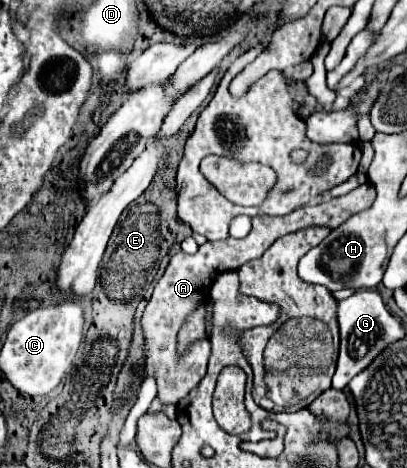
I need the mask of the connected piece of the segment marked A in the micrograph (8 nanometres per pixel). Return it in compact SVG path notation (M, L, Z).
M370 182L354 188L352 192L332 198L328 202L316 204L316 206L304 206L298 208L286 216L254 216L252 218L252 230L246 238L226 238L226 240L216 240L216 242L206 242L198 248L196 254L186 254L178 252L172 256L164 276L154 288L154 294L144 310L142 316L142 334L144 334L144 362L138 368L138 382L144 382L146 378L154 376L158 384L158 398L162 404L178 404L206 374L208 366L208 356L210 356L210 342L206 338L194 340L186 348L184 354L178 354L178 332L186 318L202 304L208 300L208 292L212 282L216 280L218 274L228 272L228 270L238 270L242 264L260 258L272 244L284 234L296 232L300 228L312 226L312 224L322 224L330 228L338 228L344 224L350 216L370 208L374 202L374 186Z

